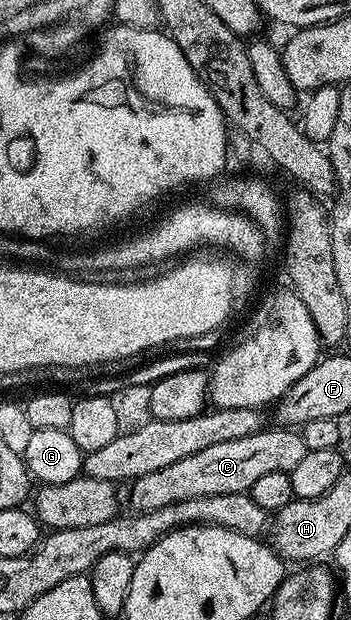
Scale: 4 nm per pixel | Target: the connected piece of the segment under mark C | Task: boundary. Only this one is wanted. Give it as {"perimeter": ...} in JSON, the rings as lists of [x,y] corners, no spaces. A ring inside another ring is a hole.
{"perimeter":[[[262,428],[255,434],[249,434],[231,442],[214,444],[213,447],[177,460],[167,468],[149,472],[130,483],[132,511],[146,512],[165,508],[174,502],[193,500],[197,496],[209,496],[221,492],[247,492],[257,479],[268,472],[290,474],[301,456],[307,454],[307,445],[302,433],[295,428]]]}

